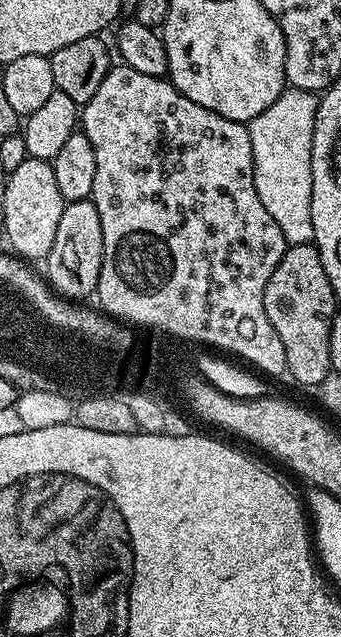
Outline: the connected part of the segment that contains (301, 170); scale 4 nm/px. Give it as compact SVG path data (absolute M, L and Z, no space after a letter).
M285 88L268 107L268 111L260 111L248 122L252 139L252 159L254 160L254 182L256 195L260 195L260 203L268 210L268 215L276 219L280 231L284 231L287 246L308 245L314 240L312 231L312 131L318 110L319 94L309 93L303 89Z

